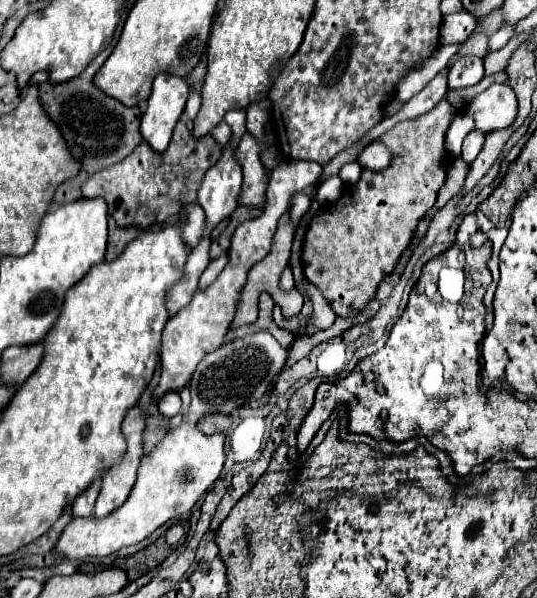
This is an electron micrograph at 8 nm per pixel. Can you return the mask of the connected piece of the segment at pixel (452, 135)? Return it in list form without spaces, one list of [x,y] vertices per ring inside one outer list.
[[[460,111],[456,113],[456,117],[452,119],[448,131],[446,131],[446,149],[458,157],[460,155],[460,147],[464,137],[474,129],[474,121],[472,117],[468,117],[468,111]]]

